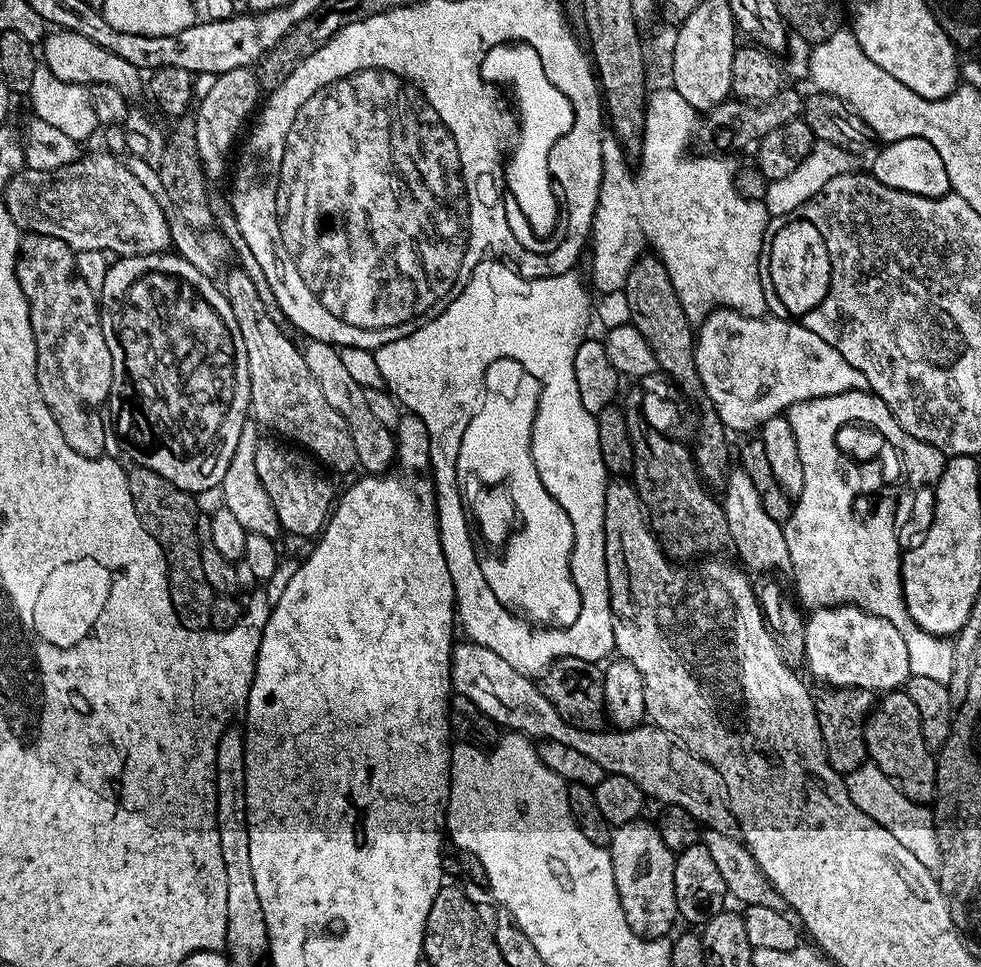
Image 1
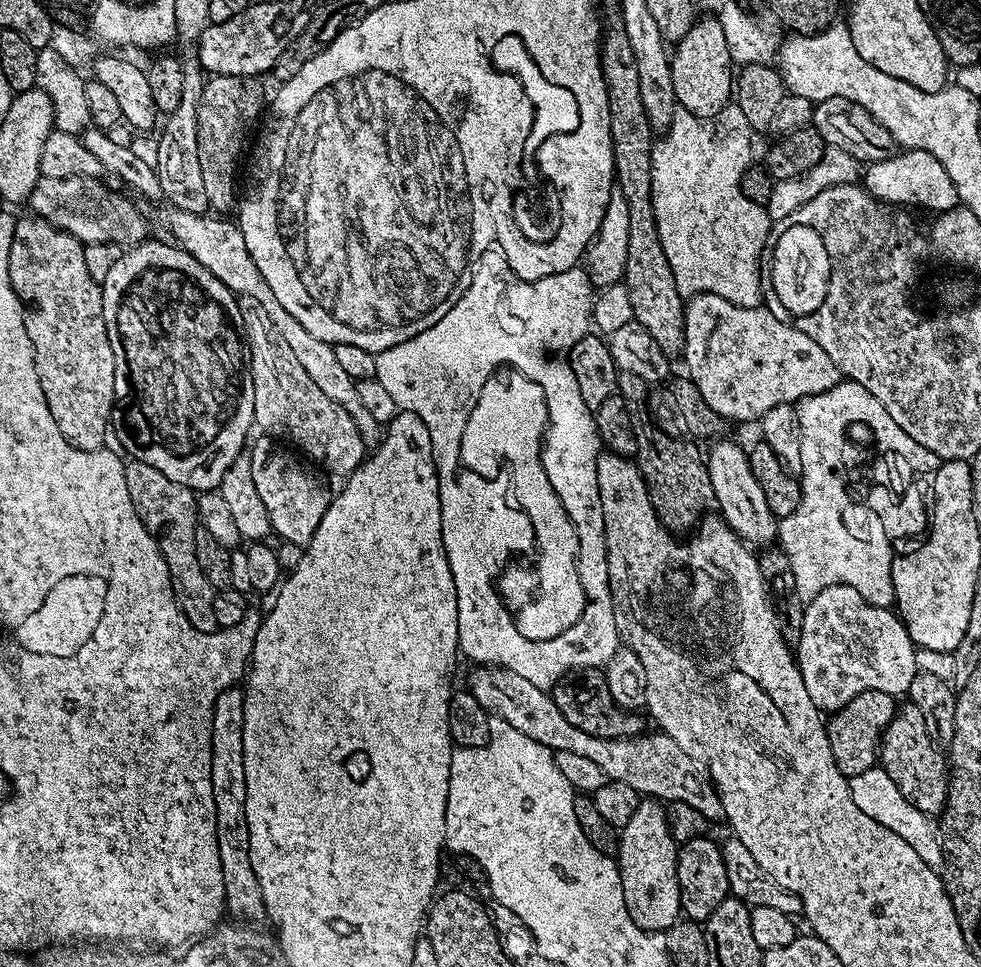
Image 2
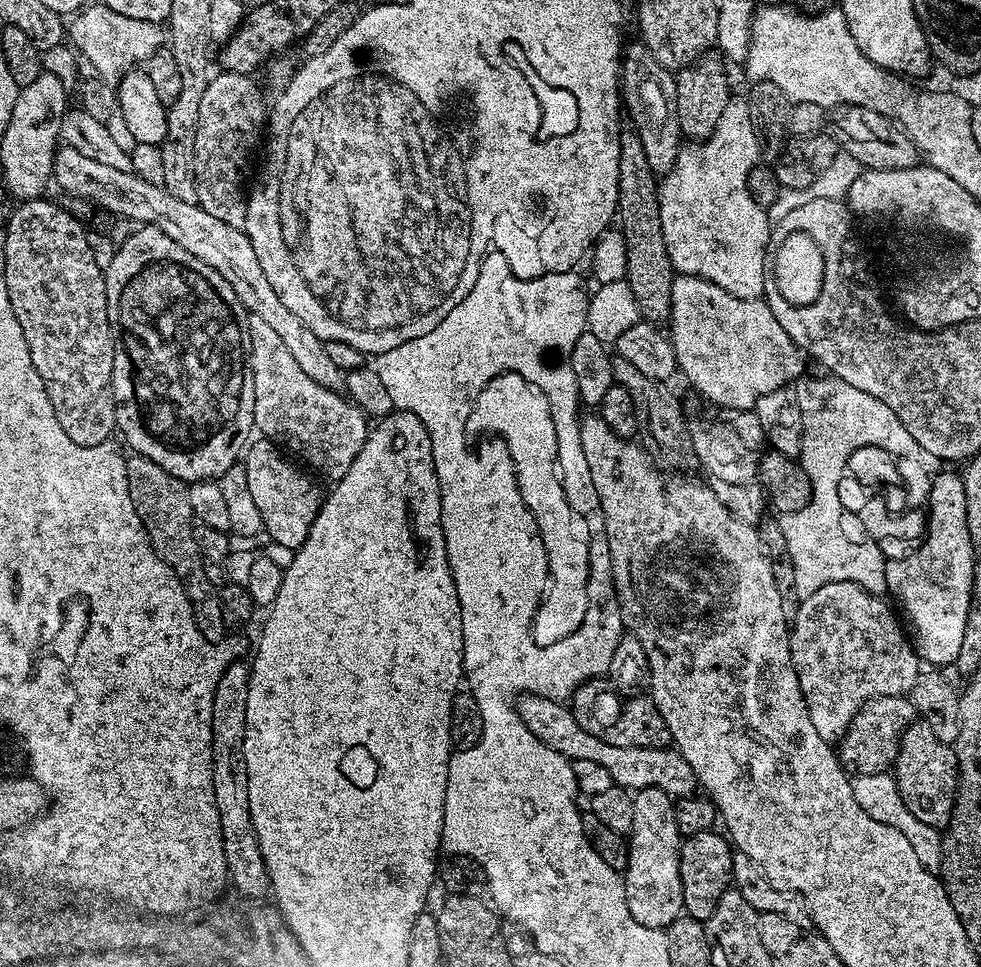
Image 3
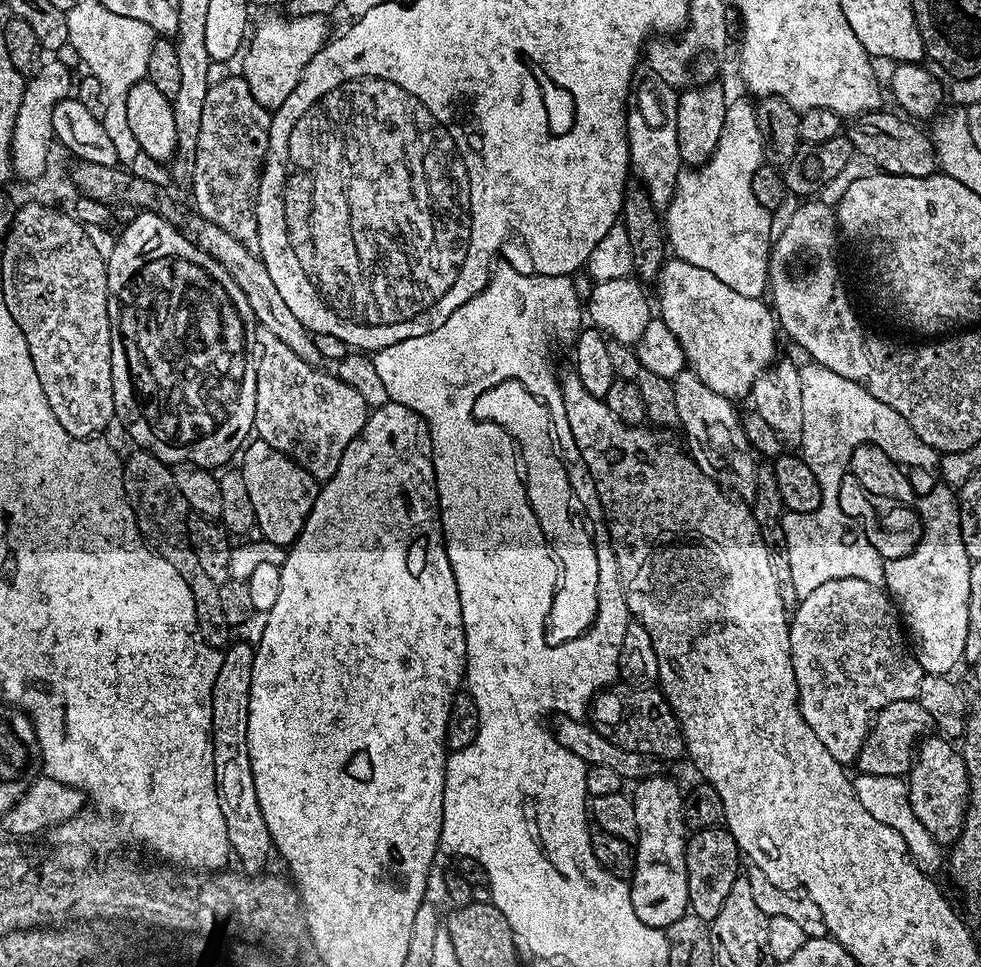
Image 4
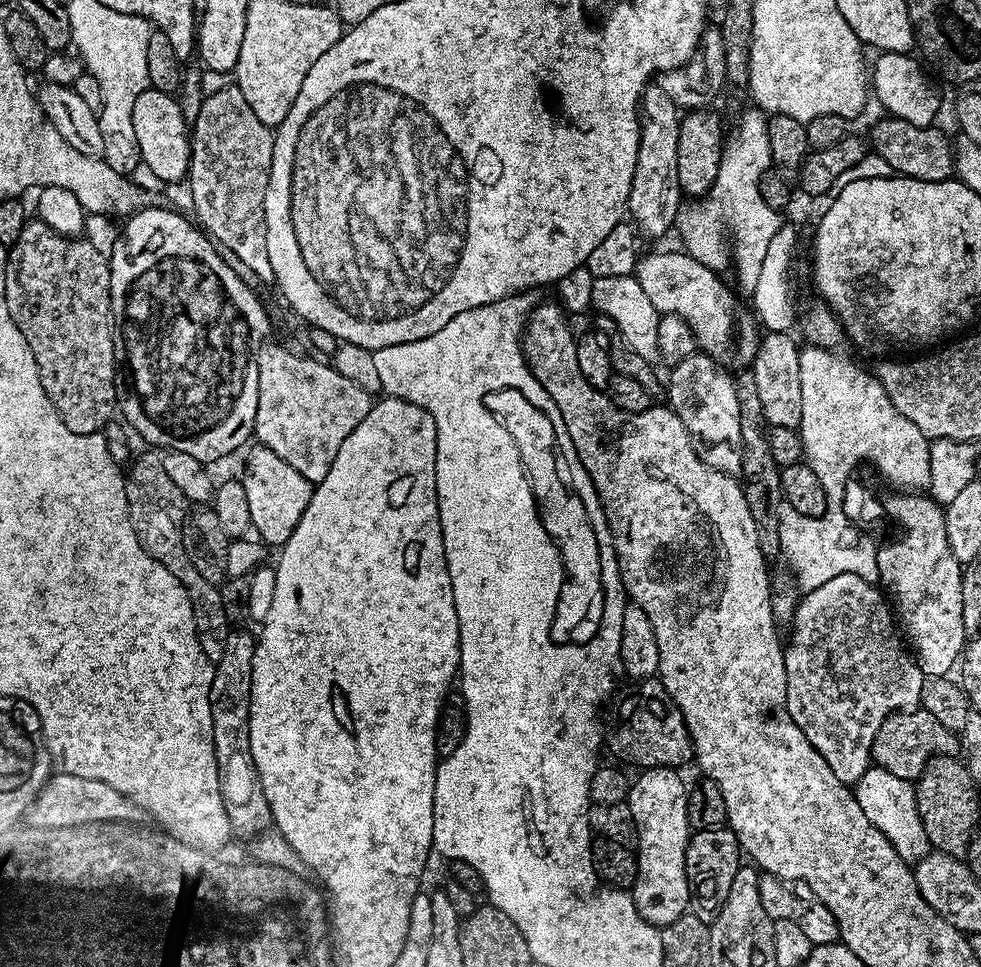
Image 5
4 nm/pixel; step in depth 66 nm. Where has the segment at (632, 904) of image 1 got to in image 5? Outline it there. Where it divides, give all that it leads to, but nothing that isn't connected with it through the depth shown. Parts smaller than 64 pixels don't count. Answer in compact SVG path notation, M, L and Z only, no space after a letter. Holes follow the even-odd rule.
M646 768L639 773L640 777L631 781L626 803L630 806L630 814L634 814L636 823L636 838L638 841L638 874L636 882L630 891L632 900L636 903L638 914L646 922L662 929L679 916L689 911L688 907L688 879L686 878L686 850L690 825L688 823L688 788L681 773L675 768Z

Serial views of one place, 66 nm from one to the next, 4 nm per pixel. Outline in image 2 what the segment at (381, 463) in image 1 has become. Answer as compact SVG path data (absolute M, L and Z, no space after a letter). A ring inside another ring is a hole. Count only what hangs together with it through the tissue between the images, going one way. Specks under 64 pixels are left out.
M179 210L169 213L168 228L173 236L171 239L188 251L202 266L206 266L206 270L210 270L214 278L221 280L230 291L262 302L262 310L270 314L270 322L278 326L278 334L282 334L291 352L297 356L299 364L306 369L306 374L310 374L313 382L321 388L322 394L327 394L333 402L338 402L338 406L342 406L342 410L346 410L346 414L354 418L354 426L358 426L358 434L365 449L377 448L384 436L384 428L378 418L373 418L367 412L366 405L362 403L356 385L357 377L348 373L347 366L340 361L340 356L336 353L339 351L333 345L327 344L322 338L314 338L314 334L310 334L310 330L306 330L306 326L302 326L302 322L298 322L298 318L294 318L294 314L290 314L290 310L286 310L286 306L278 302L276 292L266 286L266 278L262 278L258 266L254 266L254 258L250 258L250 250L246 250L246 238L240 233L239 227L233 221L231 224L228 218L221 218L216 214L199 216Z

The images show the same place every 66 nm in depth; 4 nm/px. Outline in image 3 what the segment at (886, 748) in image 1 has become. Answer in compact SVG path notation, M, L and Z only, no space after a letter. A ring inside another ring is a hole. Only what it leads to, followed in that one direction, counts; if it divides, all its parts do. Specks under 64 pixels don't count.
M917 718L906 734L902 734L894 765L894 779L902 794L902 802L906 802L906 810L910 810L918 822L926 822L926 826L937 830L947 829L960 785L958 758L955 747L934 738L934 730L930 730L922 719Z

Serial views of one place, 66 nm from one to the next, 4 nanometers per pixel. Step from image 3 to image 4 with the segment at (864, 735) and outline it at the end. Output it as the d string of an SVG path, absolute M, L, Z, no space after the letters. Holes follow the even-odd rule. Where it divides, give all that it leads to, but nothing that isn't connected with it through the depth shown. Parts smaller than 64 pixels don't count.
M919 699L890 702L882 711L876 713L868 737L856 755L855 767L866 776L907 777L912 769L916 749L921 740L929 735L932 719L922 710Z

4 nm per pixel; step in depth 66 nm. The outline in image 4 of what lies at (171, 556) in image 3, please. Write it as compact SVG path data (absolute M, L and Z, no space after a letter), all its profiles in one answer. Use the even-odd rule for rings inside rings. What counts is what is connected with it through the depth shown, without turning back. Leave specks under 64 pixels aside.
M132 450L124 460L124 489L132 507L132 519L140 527L141 537L148 541L152 551L166 558L166 562L170 562L170 566L174 566L174 570L186 578L190 602L196 611L196 625L204 643L217 650L227 648L234 632L222 615L220 585L202 570L196 557L194 541L188 536L190 509L186 498L182 498L182 490L178 490L175 471L154 454Z

